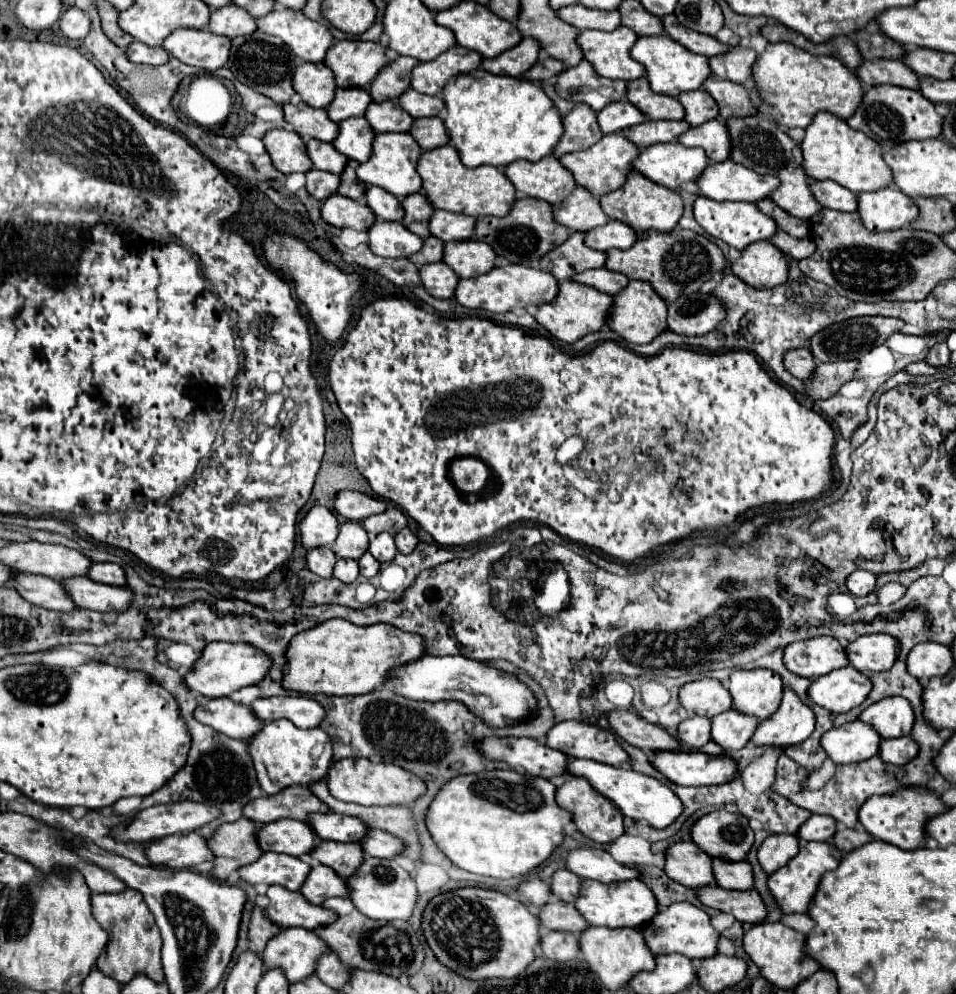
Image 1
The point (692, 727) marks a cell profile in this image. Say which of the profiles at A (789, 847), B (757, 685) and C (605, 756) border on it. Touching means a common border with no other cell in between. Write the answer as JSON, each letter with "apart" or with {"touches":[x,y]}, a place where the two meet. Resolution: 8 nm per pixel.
{"A":"apart","B":"apart","C":"apart"}

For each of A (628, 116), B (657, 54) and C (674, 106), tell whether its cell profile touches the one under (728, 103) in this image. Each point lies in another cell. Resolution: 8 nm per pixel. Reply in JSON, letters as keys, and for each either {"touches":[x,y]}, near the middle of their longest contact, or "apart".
{"A":"apart","B":{"touches":[704,80]},"C":"apart"}

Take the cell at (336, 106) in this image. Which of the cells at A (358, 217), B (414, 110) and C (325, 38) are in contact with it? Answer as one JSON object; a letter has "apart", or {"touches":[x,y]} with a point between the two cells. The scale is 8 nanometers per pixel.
{"A":"apart","B":"apart","C":"apart"}

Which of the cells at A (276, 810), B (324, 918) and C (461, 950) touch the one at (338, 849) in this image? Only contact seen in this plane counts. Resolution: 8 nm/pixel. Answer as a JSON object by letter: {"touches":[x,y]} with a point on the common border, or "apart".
{"A":"apart","B":"apart","C":"apart"}

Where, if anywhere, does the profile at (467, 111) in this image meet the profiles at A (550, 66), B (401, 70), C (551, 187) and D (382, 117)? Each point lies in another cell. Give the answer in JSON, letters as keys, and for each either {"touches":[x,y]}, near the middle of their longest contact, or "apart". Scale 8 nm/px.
{"A":{"touches":[528,79]},"B":"apart","C":{"touches":[526,160]},"D":"apart"}

